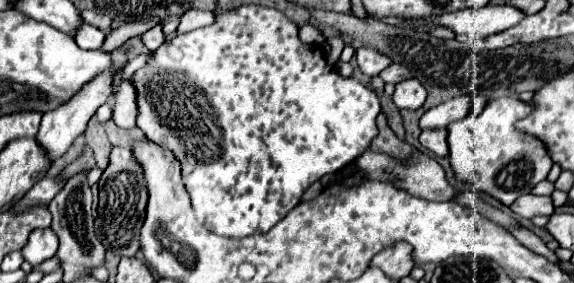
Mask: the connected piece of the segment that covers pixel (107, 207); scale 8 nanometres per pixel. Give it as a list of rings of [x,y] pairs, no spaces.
[[[112,146],[108,166],[98,180],[100,204],[96,216],[96,236],[108,252],[118,256],[134,256],[140,248],[140,228],[146,218],[148,204],[148,184],[142,172],[142,166],[134,158],[132,150]]]

